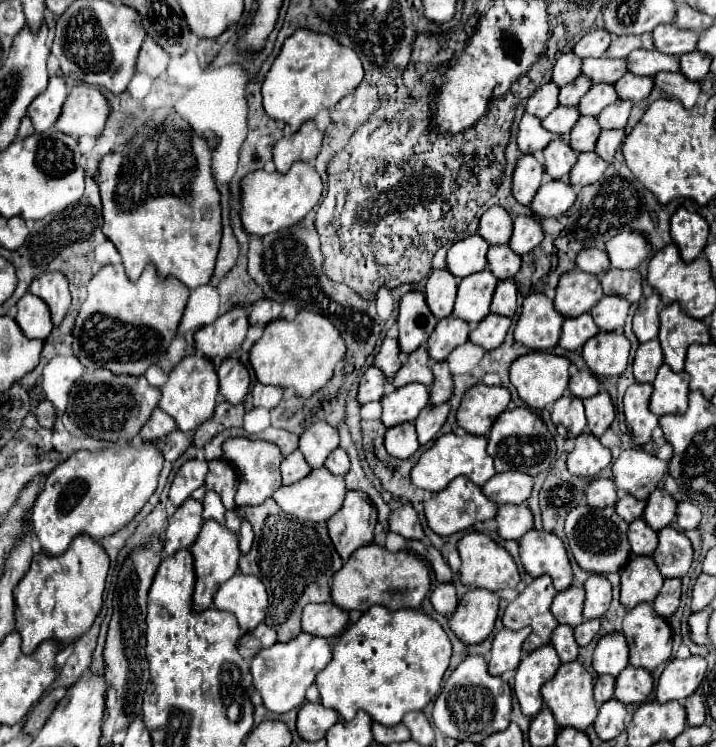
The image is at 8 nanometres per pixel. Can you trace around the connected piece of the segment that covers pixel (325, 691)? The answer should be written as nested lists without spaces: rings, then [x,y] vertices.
[[[371,607],[367,609],[361,619],[349,625],[339,643],[333,647],[333,659],[329,665],[319,671],[315,685],[321,693],[321,703],[325,707],[335,709],[341,719],[353,719],[357,711],[367,711],[373,721],[381,725],[397,725],[405,713],[421,711],[441,689],[441,681],[445,671],[449,669],[451,659],[451,641],[443,627],[431,615],[425,615],[417,609],[397,609],[391,611],[387,607]]]

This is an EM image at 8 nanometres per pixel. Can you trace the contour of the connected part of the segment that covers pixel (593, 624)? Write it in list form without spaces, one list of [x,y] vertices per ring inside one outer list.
[[[591,619],[591,621],[585,621],[579,627],[575,627],[575,639],[577,639],[577,643],[581,647],[587,645],[599,633],[599,625],[601,625],[599,619]]]

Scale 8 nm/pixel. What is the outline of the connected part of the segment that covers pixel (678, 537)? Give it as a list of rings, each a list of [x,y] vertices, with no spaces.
[[[663,527],[659,531],[659,547],[653,553],[653,559],[663,577],[683,577],[683,571],[689,571],[693,561],[693,547],[685,533]]]

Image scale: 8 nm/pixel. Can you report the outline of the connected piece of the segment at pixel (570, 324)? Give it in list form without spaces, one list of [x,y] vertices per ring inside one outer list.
[[[589,313],[585,315],[579,315],[579,317],[571,317],[571,319],[565,319],[563,323],[563,333],[561,333],[561,341],[559,345],[567,351],[577,351],[583,347],[583,343],[587,339],[591,339],[595,333],[599,331],[599,327],[595,325],[595,321],[591,319]]]

